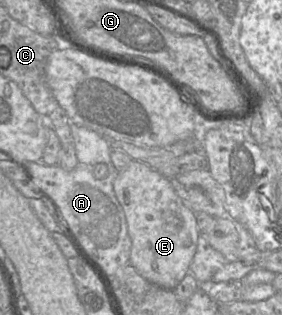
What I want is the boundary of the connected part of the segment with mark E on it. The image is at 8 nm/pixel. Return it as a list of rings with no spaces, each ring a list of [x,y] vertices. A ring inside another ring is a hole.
[[[136,160],[117,171],[112,182],[131,239],[131,264],[149,282],[173,290],[190,273],[200,232],[196,213],[180,198],[170,179]]]

